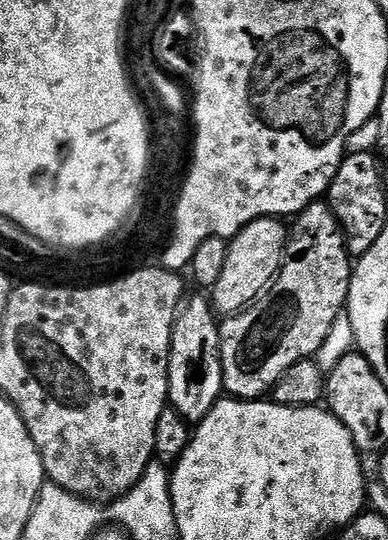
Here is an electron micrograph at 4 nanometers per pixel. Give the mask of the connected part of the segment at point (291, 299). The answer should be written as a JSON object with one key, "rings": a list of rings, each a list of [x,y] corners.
{"rings":[[[325,202],[308,204],[297,213],[295,223],[297,225],[291,228],[291,235],[285,246],[280,273],[267,294],[262,295],[244,312],[226,319],[225,324],[220,325],[224,391],[230,397],[239,400],[268,397],[283,374],[287,374],[287,370],[291,370],[300,360],[316,357],[319,346],[323,346],[327,334],[331,334],[335,318],[346,311],[351,257],[349,249],[345,247],[345,233],[341,230],[341,224]]]}

